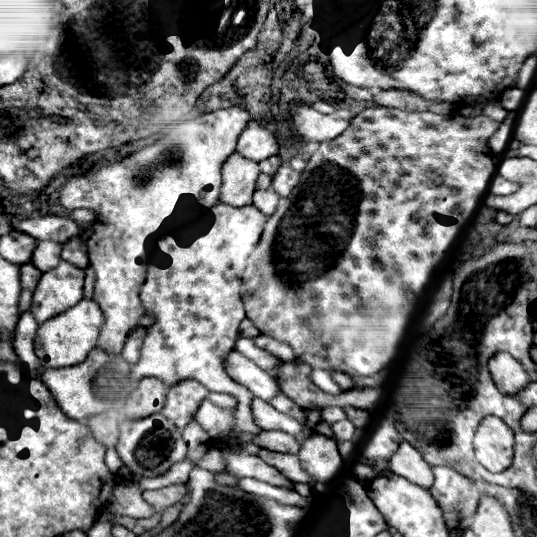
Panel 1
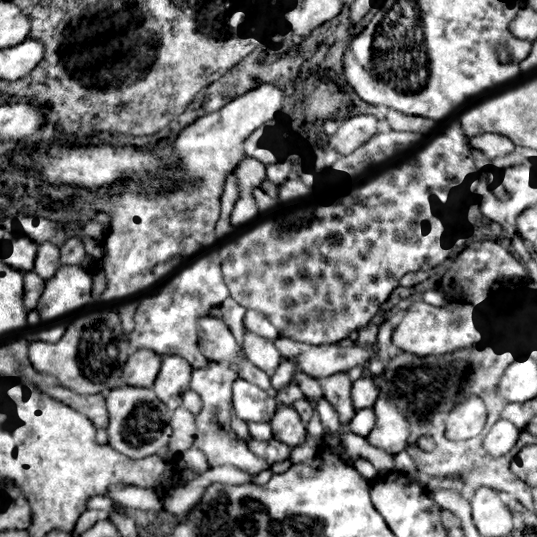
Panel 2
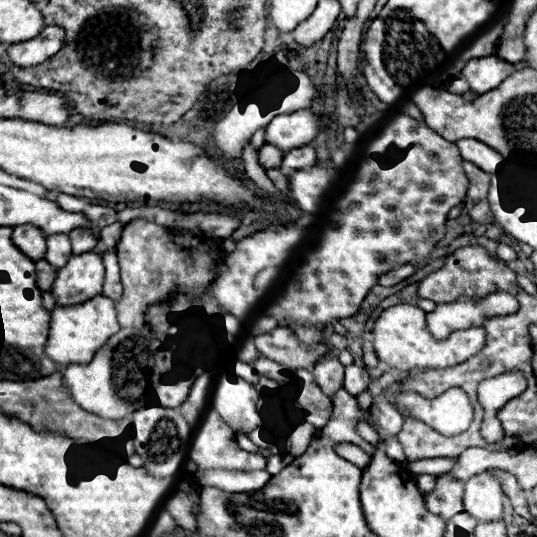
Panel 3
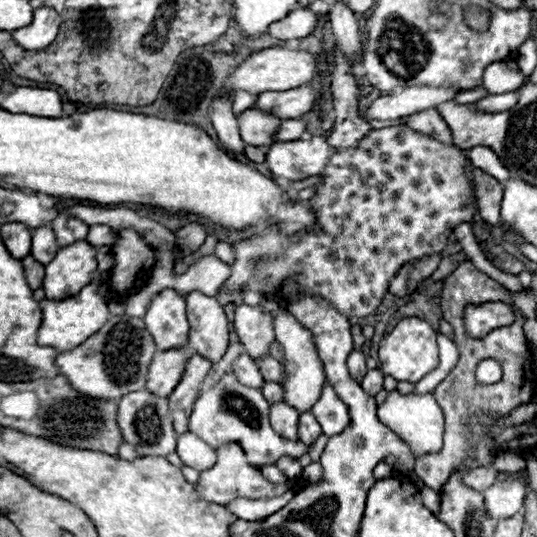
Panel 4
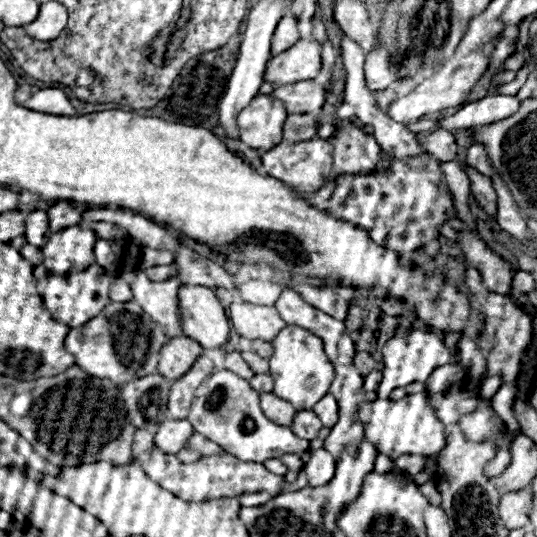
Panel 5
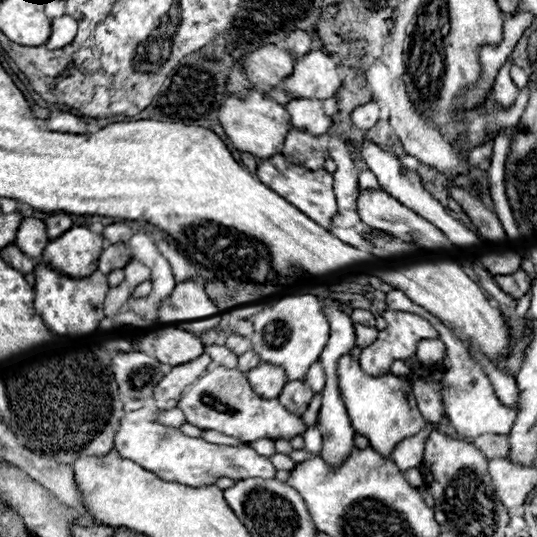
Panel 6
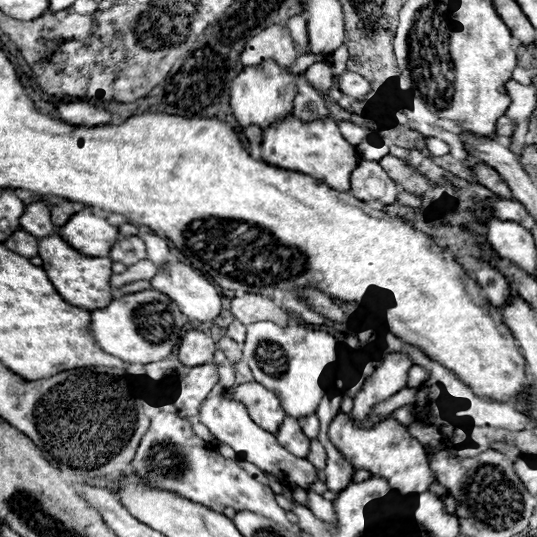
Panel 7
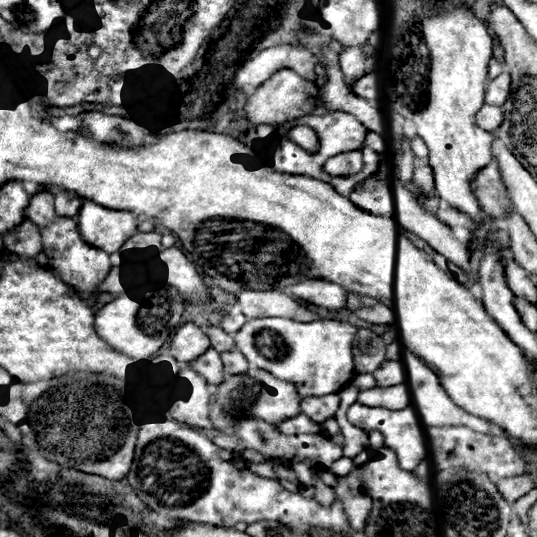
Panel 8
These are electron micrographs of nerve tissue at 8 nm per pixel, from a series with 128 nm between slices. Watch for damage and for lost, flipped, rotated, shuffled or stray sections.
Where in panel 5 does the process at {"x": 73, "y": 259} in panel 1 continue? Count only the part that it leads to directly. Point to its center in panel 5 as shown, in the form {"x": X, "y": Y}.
{"x": 61, "y": 216}

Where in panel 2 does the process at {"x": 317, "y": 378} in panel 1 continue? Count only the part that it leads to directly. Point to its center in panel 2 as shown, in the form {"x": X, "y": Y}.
{"x": 283, "y": 376}

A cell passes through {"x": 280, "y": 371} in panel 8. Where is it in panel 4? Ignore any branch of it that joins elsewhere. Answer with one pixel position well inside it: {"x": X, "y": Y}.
{"x": 304, "y": 381}

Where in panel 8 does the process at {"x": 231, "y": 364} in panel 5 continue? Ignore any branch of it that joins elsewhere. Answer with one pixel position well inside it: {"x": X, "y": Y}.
{"x": 210, "y": 366}

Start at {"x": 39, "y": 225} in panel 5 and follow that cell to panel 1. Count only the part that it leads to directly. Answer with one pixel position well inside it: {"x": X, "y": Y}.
{"x": 47, "y": 257}

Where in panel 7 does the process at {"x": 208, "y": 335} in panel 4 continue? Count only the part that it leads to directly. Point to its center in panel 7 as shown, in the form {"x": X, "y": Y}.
{"x": 199, "y": 300}

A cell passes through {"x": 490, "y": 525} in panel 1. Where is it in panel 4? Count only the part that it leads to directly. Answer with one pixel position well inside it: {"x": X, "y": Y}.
{"x": 504, "y": 499}

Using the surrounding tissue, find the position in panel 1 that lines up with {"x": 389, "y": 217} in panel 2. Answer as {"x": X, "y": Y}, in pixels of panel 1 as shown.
{"x": 414, "y": 231}

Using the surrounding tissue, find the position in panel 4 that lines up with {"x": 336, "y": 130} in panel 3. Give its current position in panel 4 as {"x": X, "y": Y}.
{"x": 316, "y": 111}

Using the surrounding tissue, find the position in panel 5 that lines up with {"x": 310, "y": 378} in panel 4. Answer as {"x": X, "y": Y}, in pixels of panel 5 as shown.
{"x": 310, "y": 382}

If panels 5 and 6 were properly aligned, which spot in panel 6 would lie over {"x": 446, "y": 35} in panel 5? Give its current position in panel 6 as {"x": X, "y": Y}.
{"x": 443, "y": 51}

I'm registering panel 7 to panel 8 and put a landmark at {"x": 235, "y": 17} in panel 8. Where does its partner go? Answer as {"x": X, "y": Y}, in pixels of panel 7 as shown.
{"x": 228, "y": 1}

